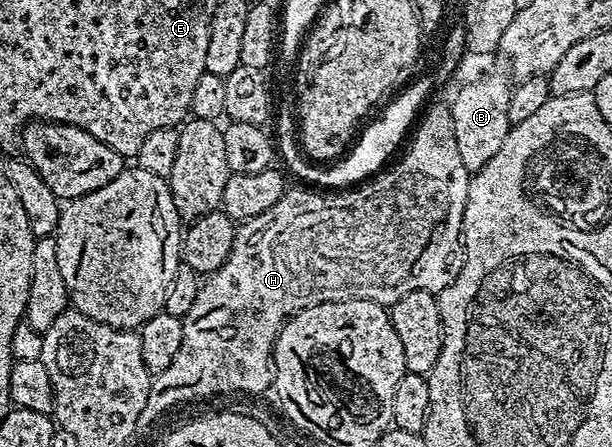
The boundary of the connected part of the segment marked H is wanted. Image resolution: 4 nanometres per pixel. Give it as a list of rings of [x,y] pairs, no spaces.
[[[428,109],[421,114],[420,120],[409,138],[409,141],[411,140],[410,146],[408,146],[409,141],[405,146],[405,149],[407,148],[406,154],[402,158],[399,156],[393,162],[393,165],[395,164],[394,169],[390,169],[391,167],[383,168],[373,177],[353,187],[343,188],[341,191],[322,192],[314,187],[287,188],[281,199],[272,207],[268,207],[268,211],[250,217],[235,228],[232,251],[228,255],[228,259],[217,271],[205,278],[204,284],[199,288],[196,295],[196,303],[192,303],[192,307],[182,318],[180,351],[176,351],[173,362],[167,369],[170,376],[172,375],[173,383],[177,385],[177,390],[193,389],[201,392],[204,399],[210,399],[213,393],[262,393],[265,389],[269,390],[273,386],[274,341],[277,339],[278,330],[282,328],[288,315],[297,313],[299,309],[307,309],[310,305],[319,304],[323,299],[330,299],[335,295],[342,299],[375,301],[377,305],[389,307],[395,305],[404,295],[422,289],[425,285],[439,285],[443,290],[458,278],[464,260],[462,220],[464,219],[464,207],[468,199],[468,187],[472,173],[464,167],[460,155],[452,151],[451,122],[446,119],[438,121],[437,111]]]

